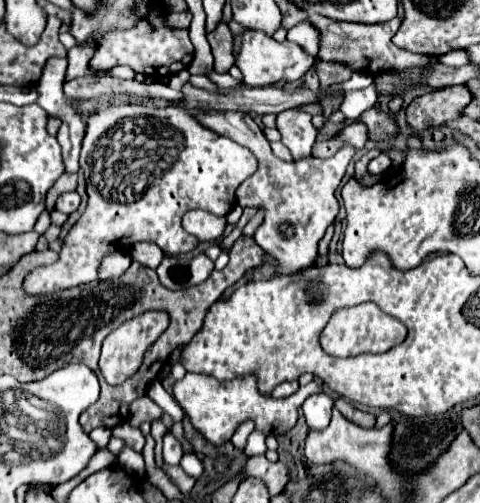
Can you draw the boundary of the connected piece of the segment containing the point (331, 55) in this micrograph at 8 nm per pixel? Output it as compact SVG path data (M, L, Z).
M310 16L308 18L322 34L322 40L320 40L320 60L346 60L348 64L354 64L356 70L362 70L362 72L386 72L390 68L408 68L408 66L414 66L414 64L426 64L426 56L418 56L418 54L412 54L412 52L406 52L402 48L398 48L394 42L392 42L392 36L398 32L400 28L400 18L392 18L388 22L382 22L382 24L354 24L354 22L336 22L336 20L330 20L330 18L324 18L324 16Z

